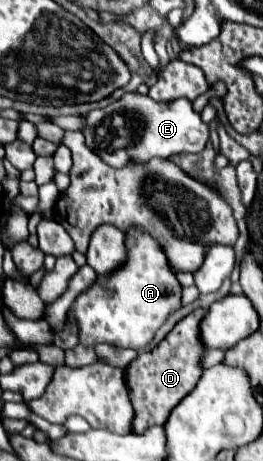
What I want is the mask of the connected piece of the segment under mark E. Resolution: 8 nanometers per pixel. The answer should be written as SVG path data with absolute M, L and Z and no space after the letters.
M123 93L121 99L109 103L105 109L87 113L87 127L83 131L91 151L95 151L107 165L121 169L129 163L147 163L153 157L169 157L175 153L201 153L209 141L209 123L193 109L193 101L179 97L173 101L155 101L141 93Z

